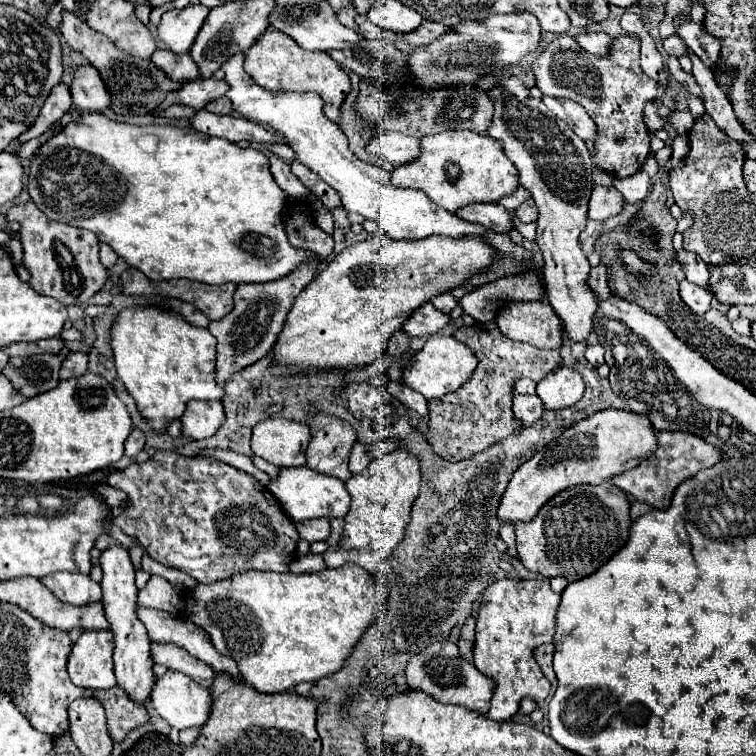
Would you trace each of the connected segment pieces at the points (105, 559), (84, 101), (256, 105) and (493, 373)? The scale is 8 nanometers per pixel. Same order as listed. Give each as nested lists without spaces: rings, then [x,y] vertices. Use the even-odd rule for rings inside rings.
[[[112,546],[108,550],[102,552],[102,570],[104,570],[104,578],[100,582],[102,586],[102,604],[106,610],[106,620],[110,622],[110,630],[114,634],[114,674],[118,680],[118,686],[122,686],[126,690],[128,696],[132,696],[134,700],[138,700],[140,704],[144,700],[148,700],[150,696],[150,688],[154,684],[154,674],[152,674],[152,656],[150,656],[150,638],[146,634],[144,624],[140,622],[136,610],[136,594],[138,588],[134,584],[134,568],[130,562],[128,552],[122,546]]]
[[[78,66],[70,84],[74,106],[88,112],[102,112],[110,106],[110,92],[94,66]]]
[[[234,54],[228,62],[222,64],[222,70],[226,74],[226,84],[230,86],[228,98],[232,100],[232,106],[236,112],[240,112],[244,118],[270,126],[274,132],[286,138],[288,146],[294,150],[296,158],[308,166],[312,172],[316,172],[328,186],[332,186],[340,198],[346,212],[356,212],[364,218],[370,218],[382,226],[382,230],[394,238],[394,240],[420,240],[434,234],[442,236],[484,236],[490,240],[490,244],[498,246],[498,252],[502,258],[514,256],[518,260],[528,260],[530,254],[514,244],[508,234],[496,234],[490,232],[478,224],[470,224],[460,220],[456,214],[446,212],[444,208],[438,208],[424,192],[414,188],[398,188],[390,184],[388,172],[374,164],[360,162],[350,150],[348,140],[342,134],[342,130],[330,122],[322,112],[322,98],[314,92],[272,92],[262,86],[258,86],[242,68],[244,54]]]
[[[486,322],[474,328],[458,328],[454,338],[472,348],[474,356],[478,358],[478,368],[462,392],[444,396],[442,400],[428,400],[430,428],[426,428],[426,440],[430,442],[432,450],[448,462],[472,458],[492,444],[498,444],[526,428],[512,412],[514,382],[518,378],[540,382],[548,372],[562,366],[562,356],[558,350],[536,350],[530,344],[514,342],[500,332],[496,322]]]

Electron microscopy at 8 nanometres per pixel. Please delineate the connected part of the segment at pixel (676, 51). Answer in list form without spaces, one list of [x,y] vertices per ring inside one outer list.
[[[678,34],[668,36],[662,44],[664,44],[664,50],[666,50],[668,54],[672,54],[672,56],[682,56],[682,54],[686,54],[686,44],[682,42],[682,38],[680,38]]]

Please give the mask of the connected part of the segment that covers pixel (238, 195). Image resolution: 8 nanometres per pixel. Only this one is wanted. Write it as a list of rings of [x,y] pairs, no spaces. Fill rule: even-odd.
[[[82,114],[76,118],[76,122],[70,122],[58,136],[48,140],[34,156],[34,162],[30,166],[28,174],[28,192],[32,196],[32,202],[50,218],[58,220],[62,224],[86,228],[98,236],[100,242],[106,242],[120,258],[124,258],[130,266],[138,268],[142,274],[146,274],[150,280],[172,280],[172,278],[188,278],[204,284],[260,284],[260,282],[272,282],[278,278],[288,276],[296,268],[308,264],[310,260],[318,260],[314,252],[294,248],[288,240],[286,228],[284,228],[284,208],[288,202],[288,196],[284,190],[276,184],[274,176],[270,174],[270,162],[268,158],[256,150],[256,148],[240,148],[228,140],[218,140],[204,136],[200,132],[194,132],[192,128],[180,128],[180,126],[132,126],[114,122],[102,114]]]

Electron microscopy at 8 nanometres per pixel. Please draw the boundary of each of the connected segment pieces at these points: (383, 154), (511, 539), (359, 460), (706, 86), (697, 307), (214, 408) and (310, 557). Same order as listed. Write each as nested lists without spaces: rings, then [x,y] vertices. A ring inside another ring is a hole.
[[[386,132],[374,136],[368,146],[368,154],[374,158],[382,158],[392,166],[402,166],[418,156],[418,138],[406,136],[402,132]]]
[[[502,524],[500,538],[508,544],[508,554],[516,556],[516,536],[514,536],[514,524]]]
[[[360,442],[354,444],[352,452],[350,452],[350,472],[352,474],[362,474],[362,470],[370,464],[370,454],[368,448]]]
[[[688,48],[688,56],[692,60],[692,76],[696,78],[702,96],[704,96],[704,106],[706,106],[706,114],[710,114],[714,118],[714,122],[734,140],[742,140],[748,146],[748,132],[740,126],[740,122],[734,116],[734,110],[730,106],[730,100],[726,98],[726,94],[718,88],[712,68],[708,68],[698,56],[694,56],[694,52]]]
[[[686,278],[680,282],[680,296],[688,304],[688,308],[696,314],[704,314],[710,308],[710,302],[714,298],[710,292],[706,292],[704,288],[688,282]]]
[[[190,400],[180,418],[182,436],[188,440],[204,440],[218,432],[224,422],[220,400]]]
[[[308,552],[306,556],[296,556],[296,560],[290,564],[290,572],[316,572],[326,568],[322,554]]]

